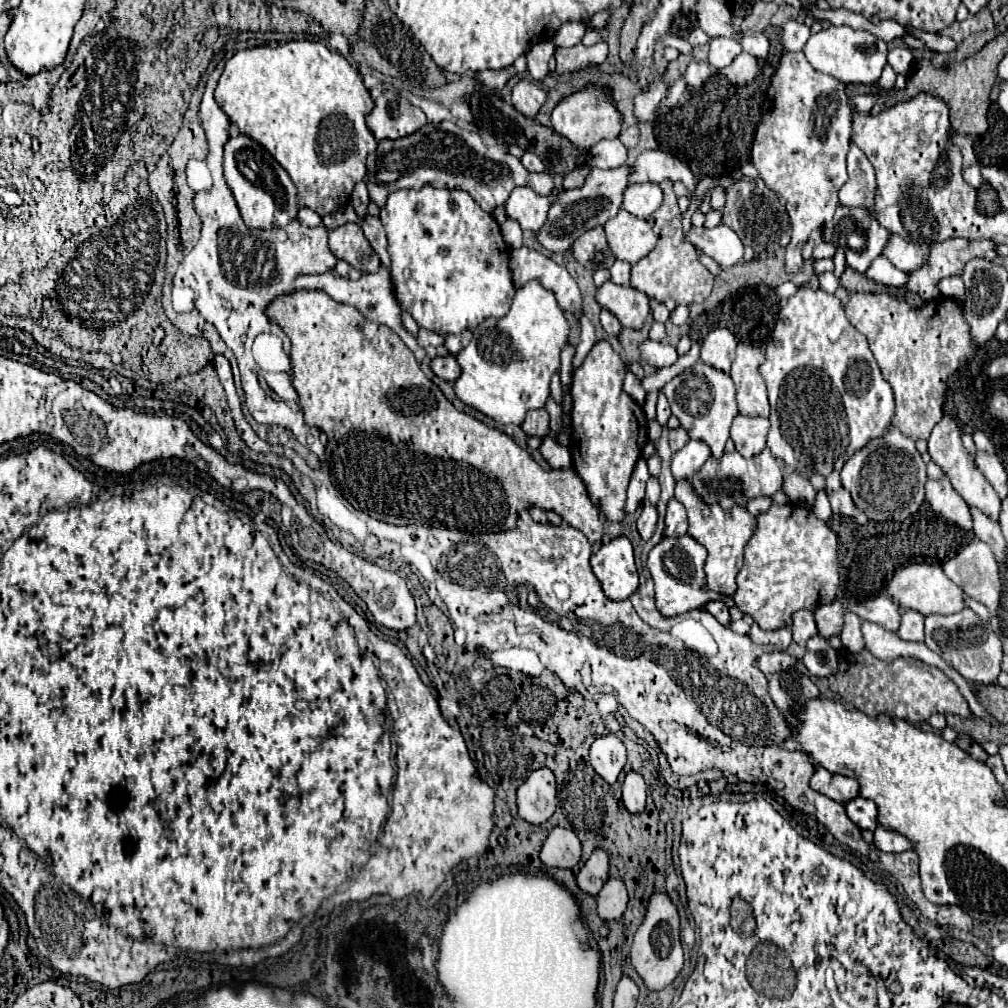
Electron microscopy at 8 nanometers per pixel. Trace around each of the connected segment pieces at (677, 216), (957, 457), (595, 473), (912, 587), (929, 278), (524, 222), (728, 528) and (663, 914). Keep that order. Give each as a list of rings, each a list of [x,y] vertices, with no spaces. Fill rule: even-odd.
[[[663,180],[663,204],[647,218],[653,232],[657,234],[655,248],[641,258],[631,268],[631,286],[645,292],[651,300],[665,304],[669,310],[673,310],[677,304],[693,304],[703,302],[713,288],[713,276],[711,272],[699,262],[695,246],[685,242],[683,228],[681,228],[681,212],[677,208],[677,196],[673,194],[673,184]]]
[[[945,416],[931,432],[929,436],[929,454],[931,454],[931,460],[941,466],[943,474],[951,480],[953,488],[963,496],[963,500],[969,504],[969,506],[975,506],[979,510],[983,510],[989,518],[995,518],[999,516],[999,510],[1001,510],[1001,498],[997,496],[995,488],[989,484],[989,480],[983,476],[983,472],[977,468],[973,456],[965,450],[963,442],[961,442],[961,432],[955,424],[955,420],[951,416]]]
[[[601,340],[587,354],[585,362],[573,372],[573,382],[571,382],[571,396],[573,396],[571,428],[572,437],[575,438],[575,472],[585,482],[589,498],[613,522],[619,522],[625,516],[625,510],[623,510],[625,508],[625,490],[627,490],[631,472],[641,456],[641,448],[647,444],[645,414],[643,414],[641,406],[635,404],[633,398],[623,390],[623,378],[625,378],[625,366],[623,366],[621,356],[605,340]]]
[[[909,564],[893,574],[885,586],[885,594],[905,610],[917,610],[919,614],[955,614],[965,608],[963,590],[955,586],[941,570],[941,566],[931,564]]]
[[[953,238],[953,240],[941,242],[941,244],[931,244],[929,246],[929,254],[927,254],[927,262],[919,270],[909,272],[909,280],[905,284],[905,290],[919,294],[925,302],[931,302],[931,300],[935,300],[935,298],[941,296],[941,292],[937,288],[939,286],[939,280],[943,280],[947,276],[961,276],[965,262],[969,262],[971,258],[995,260],[997,254],[993,252],[993,242],[991,240],[977,240],[977,242],[973,242],[973,240]]]
[[[523,186],[523,188],[513,188],[513,192],[505,200],[503,208],[505,208],[507,218],[519,222],[521,230],[535,232],[535,230],[539,230],[539,226],[543,226],[551,202],[555,202],[555,194],[553,194],[553,198],[539,196],[531,188]]]
[[[689,480],[677,482],[675,498],[687,508],[689,536],[693,536],[699,544],[707,548],[707,560],[705,560],[707,588],[721,594],[733,594],[737,590],[735,576],[743,566],[743,546],[747,544],[747,538],[751,538],[751,530],[755,530],[755,518],[737,504],[731,510],[723,510],[719,504],[703,502],[703,498],[697,496]]]
[[[655,892],[647,906],[647,916],[637,928],[631,946],[631,964],[649,990],[663,990],[669,986],[683,968],[683,948],[679,942],[679,914],[667,894]]]

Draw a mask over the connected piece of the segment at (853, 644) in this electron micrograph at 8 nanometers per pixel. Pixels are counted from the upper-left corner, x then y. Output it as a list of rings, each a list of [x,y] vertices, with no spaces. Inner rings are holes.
[[[845,612],[845,624],[839,634],[843,648],[851,652],[863,650],[863,636],[861,636],[861,618],[855,612]]]

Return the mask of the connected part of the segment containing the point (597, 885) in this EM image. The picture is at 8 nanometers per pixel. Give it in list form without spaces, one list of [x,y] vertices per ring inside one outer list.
[[[597,848],[597,850],[593,850],[591,858],[585,862],[581,872],[577,874],[577,884],[583,892],[597,896],[601,892],[601,888],[605,886],[607,878],[609,878],[609,858],[607,858],[605,850]]]

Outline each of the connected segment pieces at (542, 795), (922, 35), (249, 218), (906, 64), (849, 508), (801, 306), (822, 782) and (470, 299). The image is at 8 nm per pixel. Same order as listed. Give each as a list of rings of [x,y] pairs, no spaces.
[[[541,768],[529,774],[529,778],[517,790],[519,816],[529,824],[547,822],[557,808],[557,784],[549,768]]]
[[[905,26],[907,32],[911,32],[915,38],[919,38],[927,48],[931,50],[937,50],[937,52],[951,52],[957,44],[949,38],[949,36],[941,36],[941,34],[931,34],[931,32],[925,32],[925,30],[917,30],[917,28],[911,28],[911,26]]]
[[[245,134],[229,136],[225,144],[223,170],[225,170],[225,182],[229,190],[233,192],[233,198],[243,216],[243,222],[249,228],[271,230],[275,226],[289,224],[297,216],[299,208],[295,202],[295,196],[297,196],[295,184],[291,182],[285,168],[267,150],[265,150],[265,160],[263,160],[263,146],[255,142],[253,138]]]
[[[895,46],[889,50],[889,56],[887,56],[891,68],[897,72],[897,74],[907,74],[913,66],[913,54],[909,48],[905,46]]]
[[[839,488],[835,492],[827,492],[829,496],[829,502],[831,502],[831,508],[833,508],[833,514],[841,514],[841,516],[849,516],[853,518],[858,524],[866,524],[869,518],[864,512],[859,512],[855,506],[853,506],[853,500],[851,500],[851,494],[845,490],[845,488]]]
[[[799,288],[797,294],[781,308],[773,336],[767,344],[761,376],[765,378],[771,404],[767,448],[775,458],[797,470],[807,468],[809,472],[829,476],[837,462],[843,464],[851,458],[851,454],[855,454],[855,450],[861,450],[871,438],[883,434],[883,430],[891,424],[895,410],[893,392],[881,376],[867,338],[847,320],[841,302],[823,290],[813,292]]]
[[[821,766],[815,768],[815,774],[809,780],[809,784],[811,784],[813,790],[817,790],[823,796],[827,796],[827,798],[831,798],[835,802],[841,802],[841,804],[853,800],[857,796],[857,790],[859,790],[859,786],[857,786],[857,782],[853,778],[831,774]]]
[[[423,186],[419,190],[395,190],[389,194],[379,218],[389,240],[393,292],[421,328],[447,336],[459,334],[465,328],[473,330],[489,316],[501,318],[507,314],[515,294],[509,272],[509,248],[501,238],[499,224],[493,214],[481,210],[467,192],[441,190],[433,186]]]

